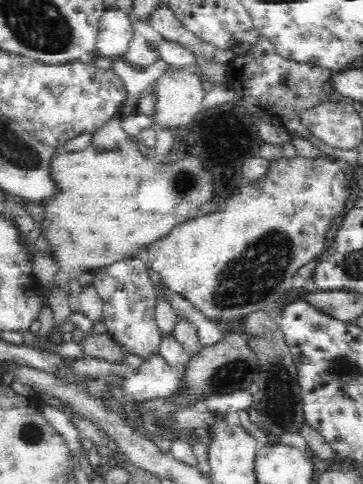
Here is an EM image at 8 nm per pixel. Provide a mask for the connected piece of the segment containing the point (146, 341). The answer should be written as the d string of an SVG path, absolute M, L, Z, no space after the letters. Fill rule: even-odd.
M144 255L114 262L95 271L93 284L102 300L102 317L105 329L120 347L143 362L160 357L162 334L155 323L158 295L146 271Z

